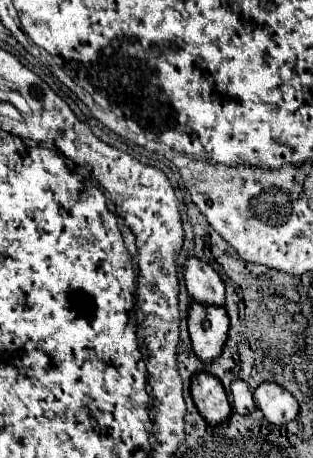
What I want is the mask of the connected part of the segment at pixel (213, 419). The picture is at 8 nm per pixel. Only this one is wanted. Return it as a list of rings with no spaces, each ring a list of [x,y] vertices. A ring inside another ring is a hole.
[[[196,373],[192,377],[192,399],[196,403],[196,407],[200,409],[202,417],[206,417],[206,421],[210,425],[216,425],[218,421],[228,421],[228,413],[230,403],[226,399],[226,391],[222,387],[222,383],[218,381],[218,377],[210,375],[210,373]]]

